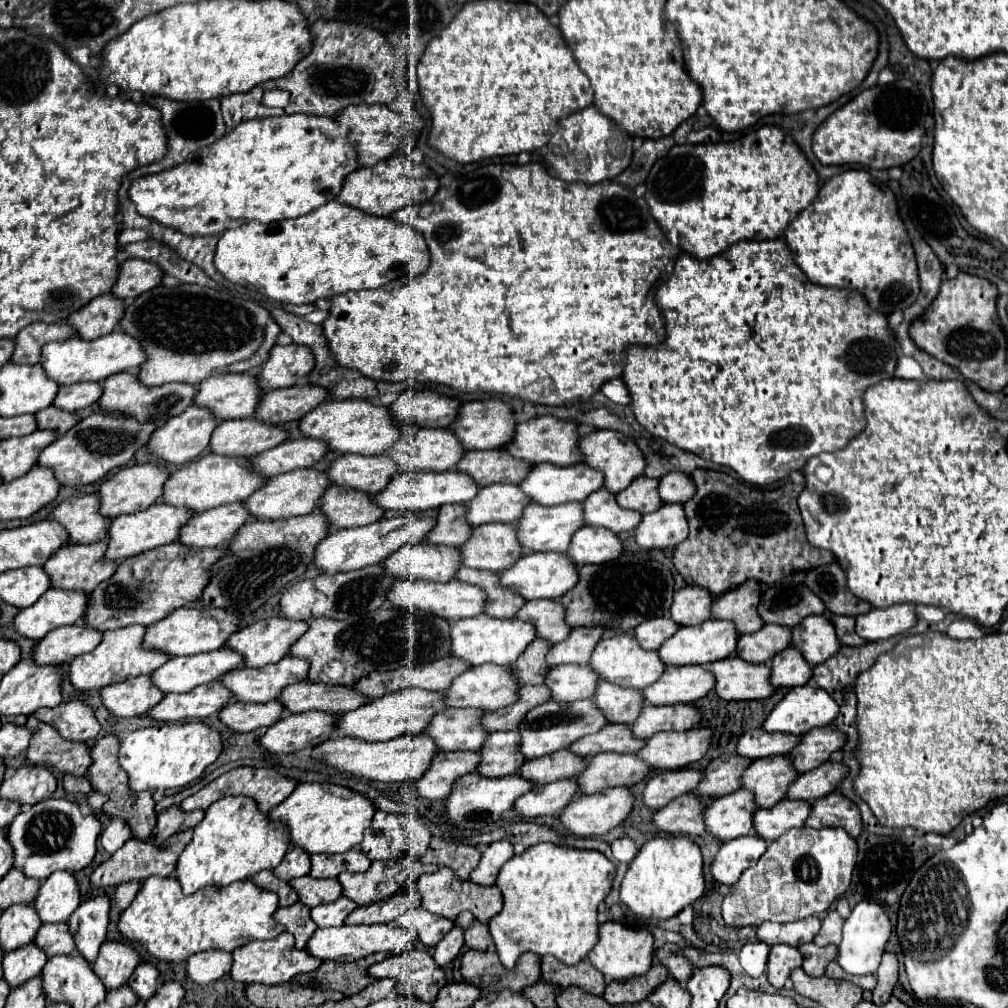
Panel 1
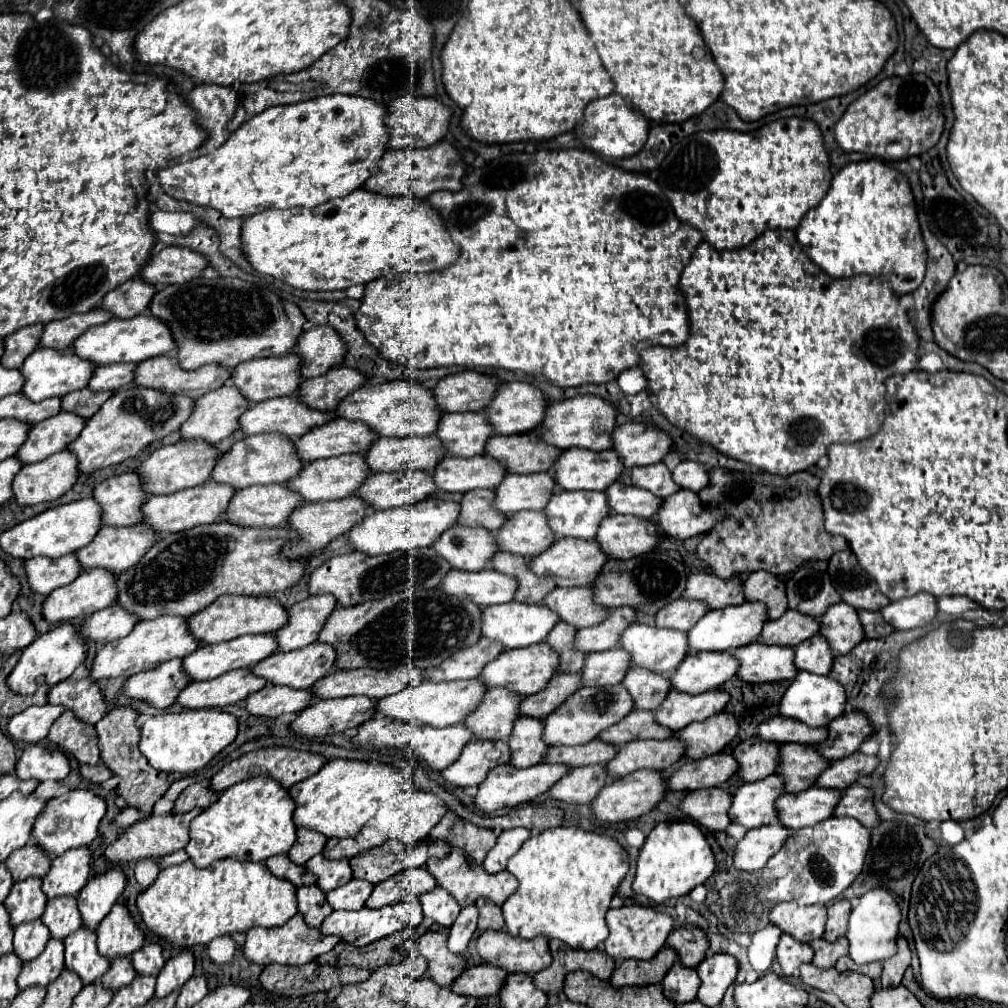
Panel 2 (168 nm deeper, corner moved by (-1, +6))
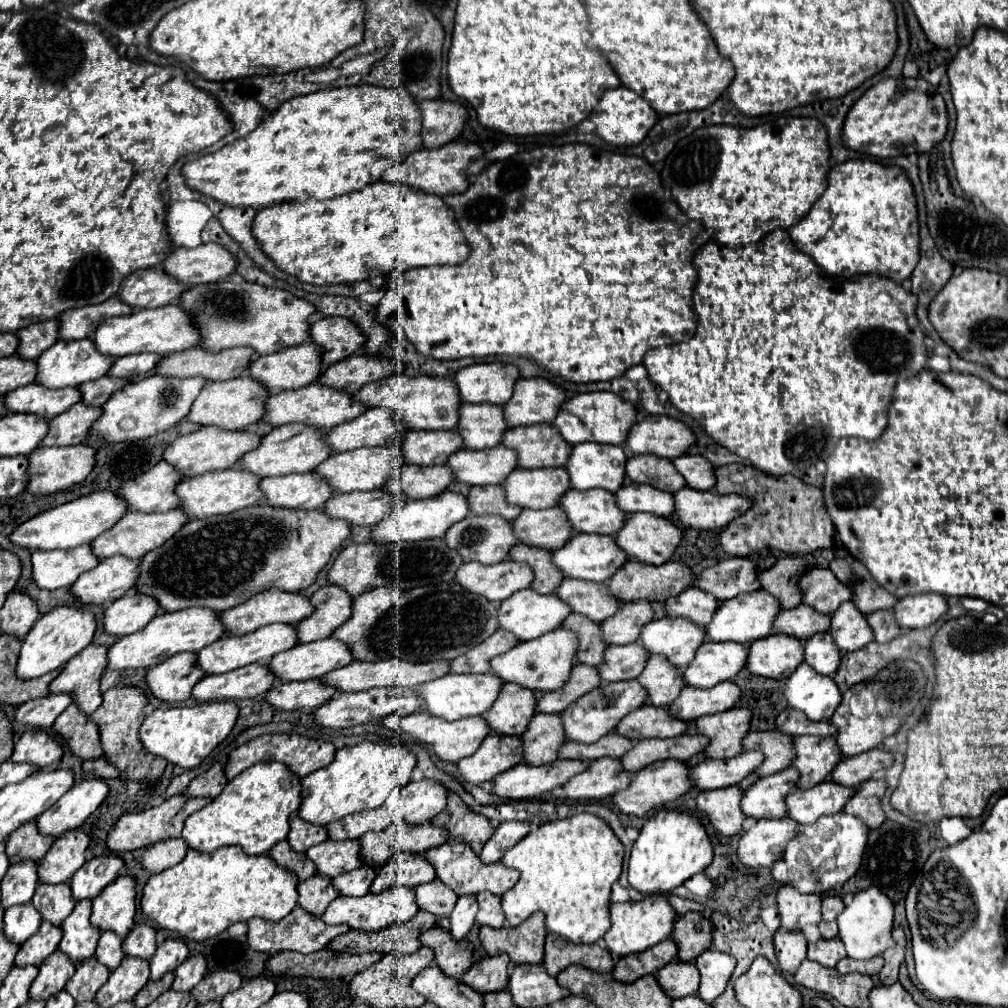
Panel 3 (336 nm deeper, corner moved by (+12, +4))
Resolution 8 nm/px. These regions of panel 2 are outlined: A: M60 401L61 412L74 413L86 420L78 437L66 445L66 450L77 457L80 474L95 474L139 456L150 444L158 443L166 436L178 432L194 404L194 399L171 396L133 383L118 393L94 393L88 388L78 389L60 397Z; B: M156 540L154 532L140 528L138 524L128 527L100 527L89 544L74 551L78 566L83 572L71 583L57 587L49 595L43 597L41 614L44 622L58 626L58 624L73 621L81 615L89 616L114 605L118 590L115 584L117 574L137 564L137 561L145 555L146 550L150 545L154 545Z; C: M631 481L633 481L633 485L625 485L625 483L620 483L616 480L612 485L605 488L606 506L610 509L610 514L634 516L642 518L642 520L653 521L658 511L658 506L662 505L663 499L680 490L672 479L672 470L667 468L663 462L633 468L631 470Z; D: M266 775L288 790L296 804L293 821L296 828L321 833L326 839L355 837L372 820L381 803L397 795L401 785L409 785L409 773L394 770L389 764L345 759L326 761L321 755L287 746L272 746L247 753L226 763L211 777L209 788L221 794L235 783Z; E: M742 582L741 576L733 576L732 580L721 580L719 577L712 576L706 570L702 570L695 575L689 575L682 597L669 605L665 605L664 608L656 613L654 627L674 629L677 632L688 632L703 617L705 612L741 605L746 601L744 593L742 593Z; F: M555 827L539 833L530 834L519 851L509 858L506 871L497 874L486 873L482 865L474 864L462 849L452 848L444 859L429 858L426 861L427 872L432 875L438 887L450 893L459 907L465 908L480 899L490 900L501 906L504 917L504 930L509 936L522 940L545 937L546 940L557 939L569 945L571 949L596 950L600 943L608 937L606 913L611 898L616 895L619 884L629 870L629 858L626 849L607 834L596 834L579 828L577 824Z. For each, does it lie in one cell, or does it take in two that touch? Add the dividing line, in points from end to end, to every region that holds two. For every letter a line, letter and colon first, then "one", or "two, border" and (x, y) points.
A: two, border (114, 393), (99, 408), (85, 419)
B: two, border (83, 571), (99, 567), (116, 575)
C: two, border (633, 485), (645, 488), (662, 499)
D: two, border (326, 761), (314, 773), (307, 778), (302, 778), (295, 782), (287, 789)
E: two, border (682, 597), (697, 600), (710, 610)
F: two, border (506, 870), (514, 876), (517, 885), (514, 891), (499, 905)

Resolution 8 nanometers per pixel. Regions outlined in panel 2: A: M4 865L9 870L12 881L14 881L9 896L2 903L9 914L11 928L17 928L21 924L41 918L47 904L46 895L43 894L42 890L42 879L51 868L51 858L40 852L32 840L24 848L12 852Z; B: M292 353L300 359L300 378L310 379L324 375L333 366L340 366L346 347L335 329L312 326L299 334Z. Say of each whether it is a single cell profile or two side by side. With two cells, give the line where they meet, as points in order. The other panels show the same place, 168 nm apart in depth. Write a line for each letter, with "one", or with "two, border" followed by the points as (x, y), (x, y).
A: two, border (41, 880), (38, 877), (30, 877), (14, 883)
B: one

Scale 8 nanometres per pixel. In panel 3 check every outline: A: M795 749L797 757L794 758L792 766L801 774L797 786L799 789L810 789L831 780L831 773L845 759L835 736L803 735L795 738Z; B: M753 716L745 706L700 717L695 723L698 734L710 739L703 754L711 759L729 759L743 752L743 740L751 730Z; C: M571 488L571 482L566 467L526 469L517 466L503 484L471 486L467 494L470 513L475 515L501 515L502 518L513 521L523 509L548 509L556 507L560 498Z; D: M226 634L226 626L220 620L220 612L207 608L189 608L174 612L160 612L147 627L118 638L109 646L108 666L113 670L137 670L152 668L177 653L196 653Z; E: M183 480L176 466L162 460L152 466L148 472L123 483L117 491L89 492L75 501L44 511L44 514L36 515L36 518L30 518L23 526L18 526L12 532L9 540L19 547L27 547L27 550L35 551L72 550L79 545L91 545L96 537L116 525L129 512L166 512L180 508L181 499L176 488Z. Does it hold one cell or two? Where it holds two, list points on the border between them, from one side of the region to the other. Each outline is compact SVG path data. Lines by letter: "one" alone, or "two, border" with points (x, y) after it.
A: one
B: one
C: two, border (503, 484), (505, 498), (512, 504), (523, 508)
D: one
E: two, border (115, 491), (127, 504), (129, 511)

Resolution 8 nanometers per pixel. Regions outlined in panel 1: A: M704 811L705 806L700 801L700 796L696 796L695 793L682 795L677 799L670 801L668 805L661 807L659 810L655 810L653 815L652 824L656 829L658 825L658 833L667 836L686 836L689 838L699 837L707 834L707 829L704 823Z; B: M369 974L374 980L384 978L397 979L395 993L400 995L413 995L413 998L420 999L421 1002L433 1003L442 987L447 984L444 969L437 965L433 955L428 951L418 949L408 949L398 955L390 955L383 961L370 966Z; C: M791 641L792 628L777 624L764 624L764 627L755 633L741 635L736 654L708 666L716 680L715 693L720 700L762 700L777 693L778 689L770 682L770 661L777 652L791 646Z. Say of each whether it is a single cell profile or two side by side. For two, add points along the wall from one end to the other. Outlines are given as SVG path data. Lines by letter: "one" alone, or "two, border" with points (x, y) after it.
A: one
B: one
C: two, border (734, 654), (750, 662), (769, 663)

